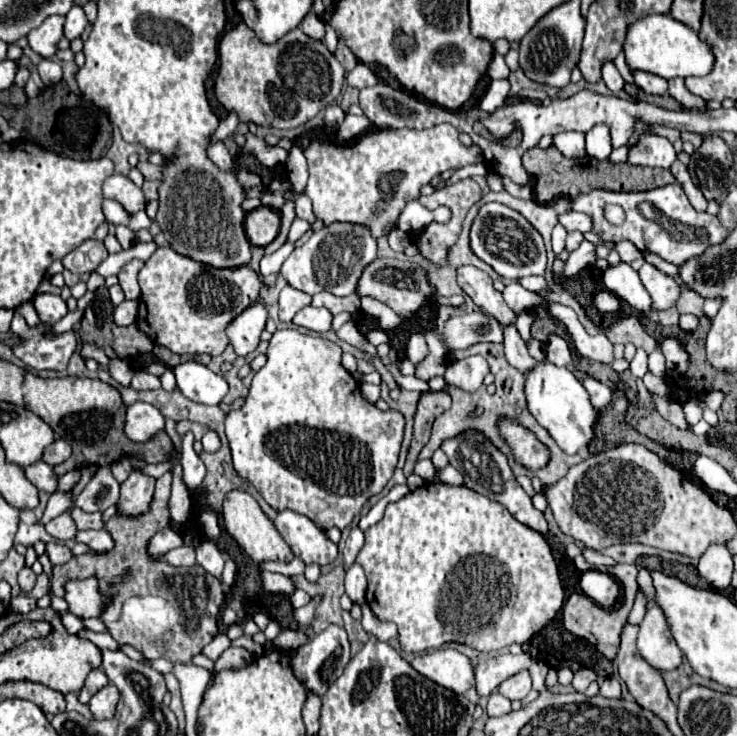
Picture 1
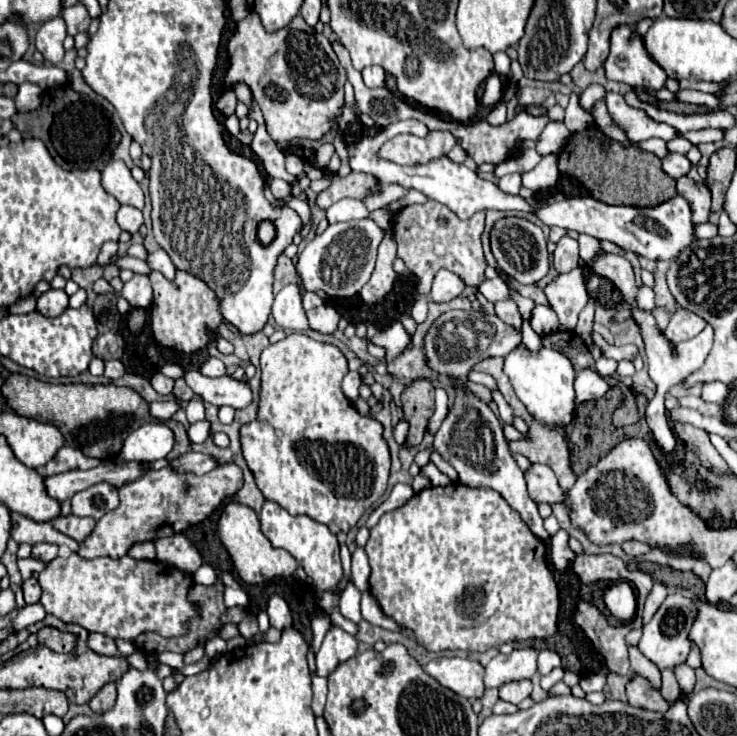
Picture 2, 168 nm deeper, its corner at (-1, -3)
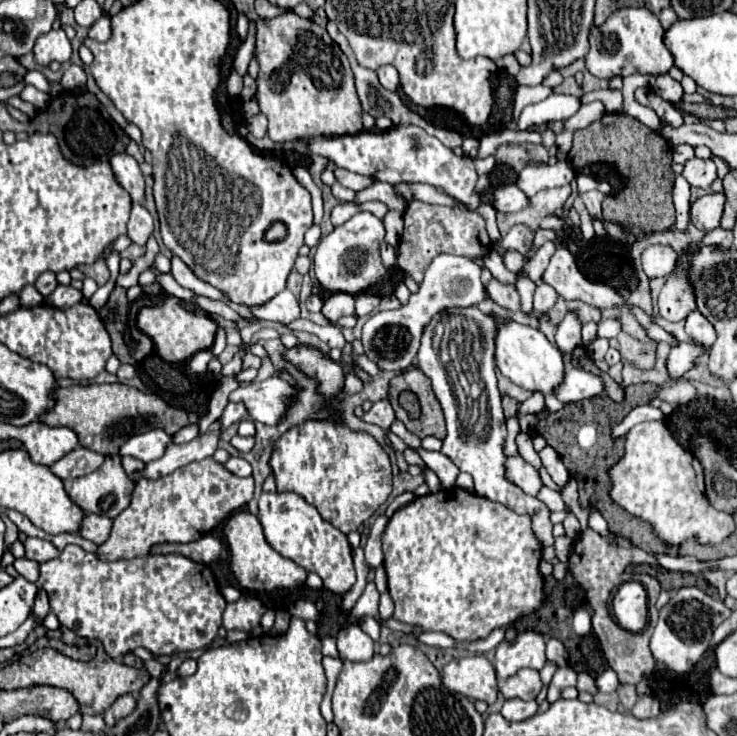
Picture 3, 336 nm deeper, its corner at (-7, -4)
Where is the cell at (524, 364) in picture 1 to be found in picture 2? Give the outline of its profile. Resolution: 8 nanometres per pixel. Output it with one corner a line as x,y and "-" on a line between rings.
502,300
502,302
496,302
496,316
512,326
512,328
522,328
522,318
520,318
520,312
518,312
518,306
516,302
512,300

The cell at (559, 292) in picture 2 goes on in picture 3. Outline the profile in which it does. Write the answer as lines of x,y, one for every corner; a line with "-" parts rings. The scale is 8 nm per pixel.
568,313
566,319
556,329
556,347
564,353
564,363
568,365
572,361
572,351
582,345
580,337
580,321
574,313

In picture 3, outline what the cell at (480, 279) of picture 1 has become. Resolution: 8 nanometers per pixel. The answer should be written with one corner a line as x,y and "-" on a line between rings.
412,199
404,211
404,221
406,221
404,227
408,229
408,237
400,239
398,265
406,273
410,273
416,283
422,283
424,271
428,269
430,261
440,253
452,253
452,255
476,259
476,257
484,257
490,251
486,223
474,211
442,207
442,205
426,205
422,201

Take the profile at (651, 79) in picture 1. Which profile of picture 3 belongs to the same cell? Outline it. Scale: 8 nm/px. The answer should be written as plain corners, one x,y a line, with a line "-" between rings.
626,7
614,11
600,27
592,25
590,29
590,51
584,57
586,69
600,77
600,79
612,79
616,75
626,77
632,73
668,73
668,69
674,65
672,53
666,49
664,43
666,29
658,21
654,13
642,7

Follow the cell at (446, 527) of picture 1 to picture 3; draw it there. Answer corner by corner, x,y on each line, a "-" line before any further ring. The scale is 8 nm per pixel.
460,487
416,497
398,509
388,521
382,543
388,591
396,603
394,619
402,623
442,631
458,641
476,641
492,629
512,625
518,617
536,611
544,601
544,579
538,573
542,545
530,529
530,517

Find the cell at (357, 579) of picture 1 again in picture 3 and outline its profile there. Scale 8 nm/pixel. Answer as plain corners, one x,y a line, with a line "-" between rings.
380,515
374,525
370,527
370,535
368,535
368,541
366,541
366,547
364,547
364,553
366,553
366,561
370,567
378,567
382,565
382,533
386,529
386,523
388,523
388,517
386,515

